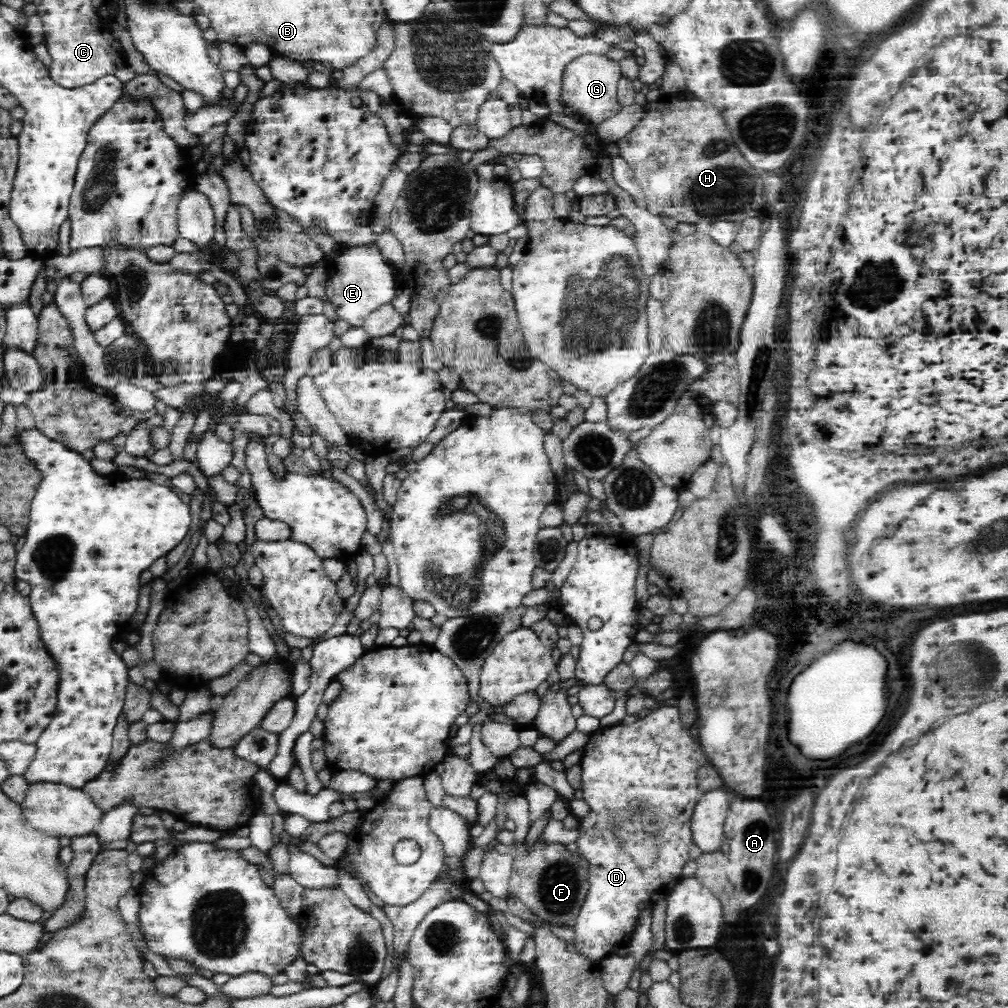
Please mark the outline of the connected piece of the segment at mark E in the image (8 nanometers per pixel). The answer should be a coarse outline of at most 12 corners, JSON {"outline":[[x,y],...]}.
{"outline":[[378,248],[327,260],[326,297],[358,328],[392,303],[396,271]]}

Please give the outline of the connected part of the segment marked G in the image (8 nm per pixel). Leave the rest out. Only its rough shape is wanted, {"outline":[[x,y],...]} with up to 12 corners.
{"outline":[[584,54],[564,70],[566,116],[599,125],[618,114],[620,63]]}

